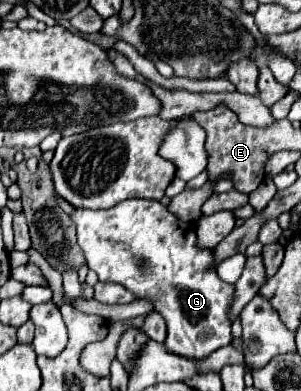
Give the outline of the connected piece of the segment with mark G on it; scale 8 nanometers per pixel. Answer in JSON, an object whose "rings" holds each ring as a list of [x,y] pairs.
{"rings":[[[146,198],[122,200],[106,210],[72,208],[70,218],[76,224],[78,244],[86,254],[88,268],[92,268],[100,280],[118,282],[138,300],[152,302],[154,310],[166,318],[168,336],[164,344],[166,348],[170,348],[170,352],[178,352],[190,358],[204,358],[232,342],[232,322],[228,314],[234,300],[234,284],[220,280],[220,276],[216,274],[214,250],[198,246],[194,222],[184,222],[176,214],[172,214],[160,200]]]}

